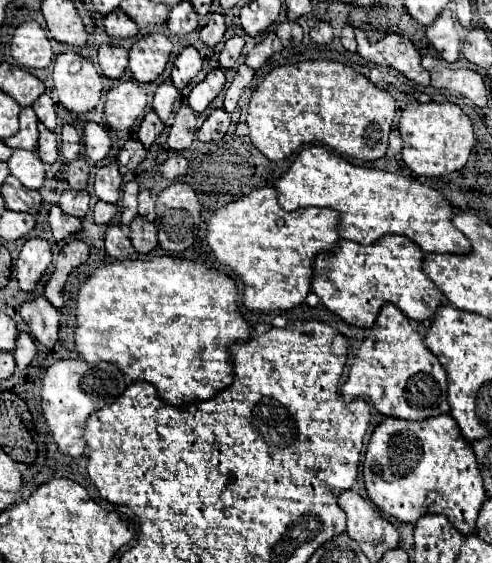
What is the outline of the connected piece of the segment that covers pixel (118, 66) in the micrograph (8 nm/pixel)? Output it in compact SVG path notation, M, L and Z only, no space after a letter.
M101 46L99 48L99 68L107 78L121 78L128 68L129 52L121 46Z

